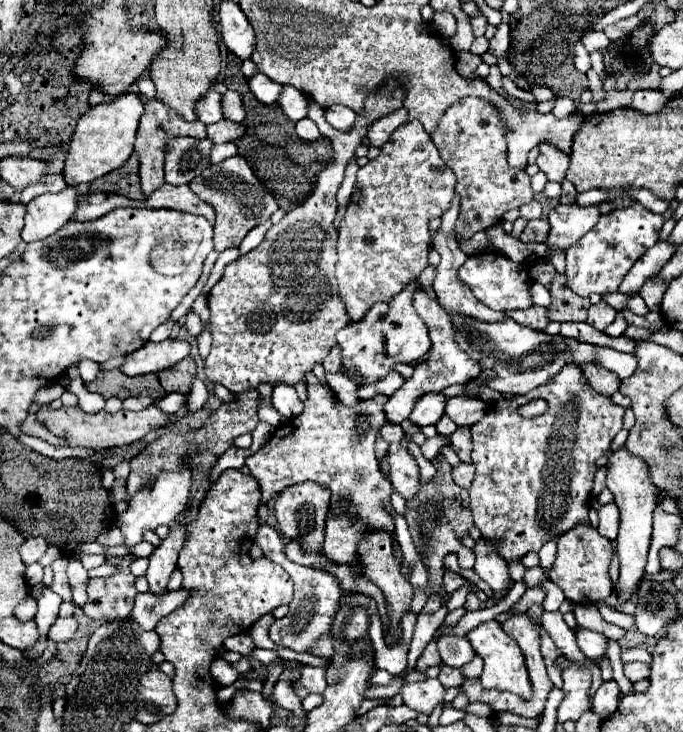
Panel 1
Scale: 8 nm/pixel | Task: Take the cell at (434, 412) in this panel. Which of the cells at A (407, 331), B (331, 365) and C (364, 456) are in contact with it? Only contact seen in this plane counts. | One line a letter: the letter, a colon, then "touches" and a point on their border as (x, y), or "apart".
A: apart
B: apart
C: apart

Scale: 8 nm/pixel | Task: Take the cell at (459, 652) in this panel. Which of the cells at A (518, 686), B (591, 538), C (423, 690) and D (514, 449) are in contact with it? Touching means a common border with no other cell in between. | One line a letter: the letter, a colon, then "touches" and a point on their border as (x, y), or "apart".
A: touches (470, 645)
B: apart
C: apart
D: apart

